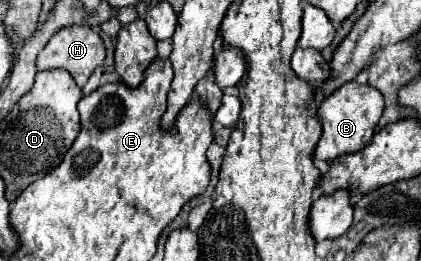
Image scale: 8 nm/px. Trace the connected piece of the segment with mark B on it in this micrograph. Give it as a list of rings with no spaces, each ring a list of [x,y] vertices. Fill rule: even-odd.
[[[349,82],[337,88],[319,106],[319,122],[323,126],[323,134],[315,146],[313,158],[331,162],[341,154],[363,150],[373,138],[381,112],[383,112],[383,96],[377,88],[367,86],[367,84],[361,86],[357,82]]]

